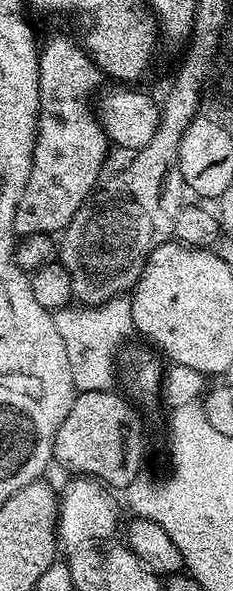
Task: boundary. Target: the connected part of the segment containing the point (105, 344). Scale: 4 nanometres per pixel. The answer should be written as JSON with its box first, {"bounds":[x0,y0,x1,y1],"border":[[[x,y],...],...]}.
{"bounds":[54,296,134,392],"border":[[[130,296],[114,297],[96,307],[69,305],[66,309],[58,310],[54,318],[61,339],[65,342],[76,392],[112,390],[115,381],[113,361],[117,349],[129,335],[134,334]]]}

